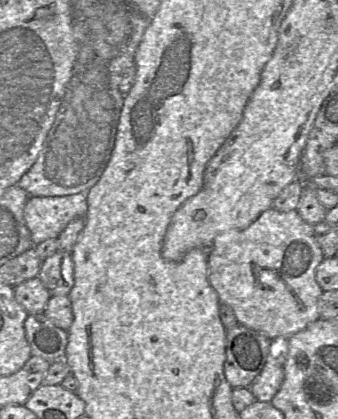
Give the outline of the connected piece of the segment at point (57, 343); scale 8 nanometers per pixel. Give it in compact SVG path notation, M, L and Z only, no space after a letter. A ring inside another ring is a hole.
M29 314L24 322L31 354L52 363L64 360L68 341L67 331L55 326L44 314Z

